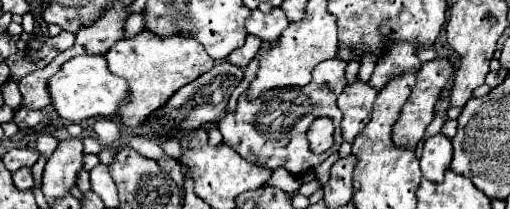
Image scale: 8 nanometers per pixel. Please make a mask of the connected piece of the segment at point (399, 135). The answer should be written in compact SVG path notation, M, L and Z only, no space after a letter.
M435 59L435 61L429 61L429 63L421 65L421 69L417 73L417 83L411 89L411 95L405 101L403 109L401 109L401 115L399 115L397 123L393 125L393 143L395 143L395 147L415 149L419 145L419 141L425 135L427 125L433 121L433 105L439 99L439 93L445 87L451 73L453 73L453 65L447 59Z

